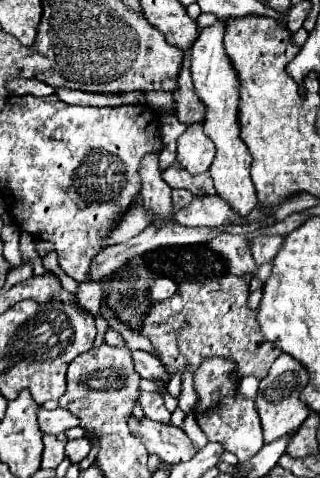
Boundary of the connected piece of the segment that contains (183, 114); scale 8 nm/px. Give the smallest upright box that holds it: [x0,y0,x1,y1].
[173,52,205,124]

